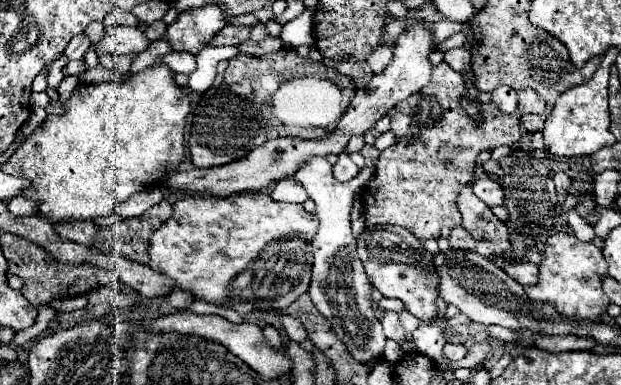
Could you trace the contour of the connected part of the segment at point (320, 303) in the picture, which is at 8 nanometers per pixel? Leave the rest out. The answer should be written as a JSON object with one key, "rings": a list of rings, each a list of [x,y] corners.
{"rings":[[[315,156],[305,160],[293,178],[307,190],[309,198],[317,204],[315,214],[319,218],[319,228],[317,234],[313,236],[315,260],[313,260],[313,278],[309,286],[309,296],[315,308],[325,318],[331,320],[335,334],[341,338],[341,342],[347,346],[347,350],[355,360],[371,362],[371,358],[383,358],[385,334],[371,308],[373,286],[369,284],[363,264],[357,256],[357,242],[351,234],[351,222],[349,222],[353,198],[373,178],[373,168],[365,166],[353,180],[341,184],[335,182],[331,174],[331,164],[325,158]]]}

